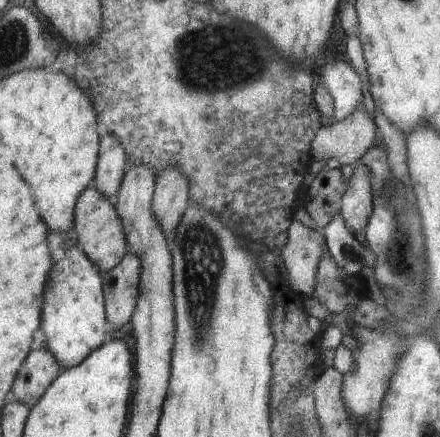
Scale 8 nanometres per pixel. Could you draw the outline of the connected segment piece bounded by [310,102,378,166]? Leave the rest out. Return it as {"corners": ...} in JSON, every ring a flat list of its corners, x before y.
{"corners":[[363,102,341,121,324,123,315,134,310,147,313,161,337,158,341,165,355,165,374,145,378,129,364,109]]}

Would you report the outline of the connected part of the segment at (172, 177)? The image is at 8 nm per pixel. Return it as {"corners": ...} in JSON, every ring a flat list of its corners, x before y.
{"corners":[[176,166,167,167,156,178,155,185,151,212,170,242,190,206,187,178]]}

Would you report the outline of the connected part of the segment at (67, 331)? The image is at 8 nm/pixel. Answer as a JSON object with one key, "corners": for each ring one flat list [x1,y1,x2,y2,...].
{"corners":[[81,246,65,250,64,260,52,266,43,292,40,329,46,334,45,347,55,356,62,370,78,366,86,356,101,348,109,330,101,273,84,255]]}

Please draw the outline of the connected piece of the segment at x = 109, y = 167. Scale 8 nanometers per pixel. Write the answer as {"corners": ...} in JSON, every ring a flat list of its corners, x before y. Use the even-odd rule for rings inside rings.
{"corners":[[108,133,101,138,92,186,112,205,124,175,127,158,118,137]]}

